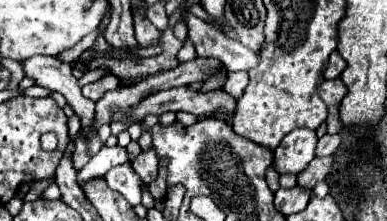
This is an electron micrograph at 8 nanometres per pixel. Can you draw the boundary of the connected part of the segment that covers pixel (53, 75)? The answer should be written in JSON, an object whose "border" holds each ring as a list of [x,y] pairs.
{"border":[[[32,57],[30,61],[22,63],[26,77],[34,79],[36,85],[42,85],[50,91],[58,91],[66,97],[66,103],[74,109],[80,117],[80,135],[86,141],[88,155],[96,155],[102,149],[102,141],[94,129],[94,107],[96,103],[86,99],[80,91],[76,77],[72,75],[72,67],[62,63],[58,57]]]}

